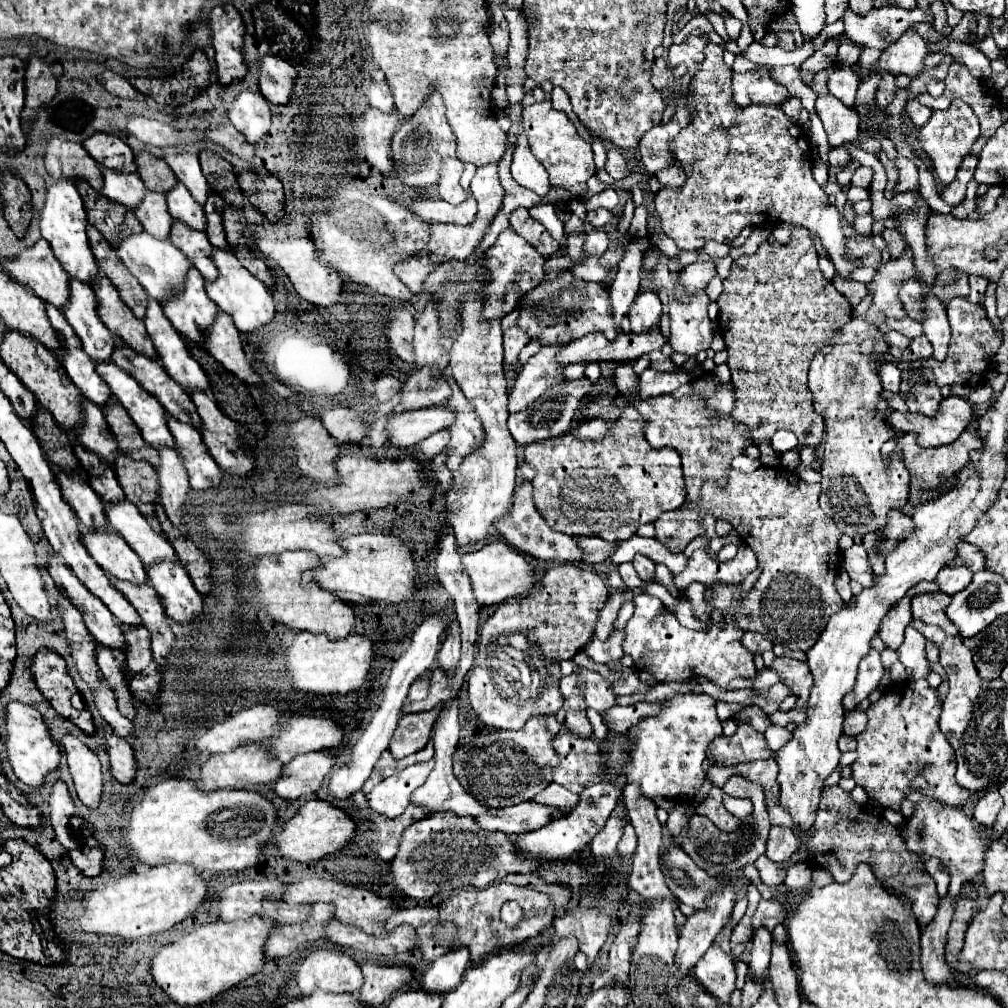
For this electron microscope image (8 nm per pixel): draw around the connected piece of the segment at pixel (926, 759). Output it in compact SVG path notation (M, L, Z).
M908 680L908 682L902 682L900 686L890 686L888 690L884 690L884 696L876 704L870 704L870 708L866 710L868 724L866 724L866 730L856 736L858 760L852 764L852 770L854 770L852 778L856 780L858 786L866 790L870 798L878 800L884 808L900 812L900 804L910 790L918 790L950 806L964 806L966 800L970 798L970 792L958 786L954 778L954 772L956 772L954 750L944 738L944 734L940 734L940 728L938 728L940 706L942 704L938 702L936 690L930 688L926 680Z

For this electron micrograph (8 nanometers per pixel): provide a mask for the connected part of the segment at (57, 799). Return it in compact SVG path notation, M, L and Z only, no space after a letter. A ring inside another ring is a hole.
M56 782L52 786L52 796L50 796L50 822L54 826L56 838L62 846L66 846L68 850L76 850L78 840L70 834L70 818L76 816L76 808L74 802L68 794L68 788L64 782Z

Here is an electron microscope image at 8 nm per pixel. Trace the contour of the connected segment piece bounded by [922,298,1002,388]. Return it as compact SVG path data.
M956 298L946 306L948 320L952 326L952 340L950 350L944 362L928 360L922 362L922 366L930 366L934 370L934 378L938 386L950 386L950 384L964 384L964 386L980 386L986 382L986 374L994 366L994 356L1002 344L1002 330L994 328L994 324L986 318L986 310L982 304L970 304L966 298Z

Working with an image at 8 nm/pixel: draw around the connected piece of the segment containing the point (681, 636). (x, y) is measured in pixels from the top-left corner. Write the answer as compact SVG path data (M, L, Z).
M640 594L634 598L634 616L628 620L624 632L624 652L632 656L634 668L638 672L650 672L656 682L684 682L698 676L706 676L716 686L726 688L734 678L756 676L752 652L748 652L740 642L744 634L740 628L726 624L726 628L720 630L710 624L710 628L704 632L688 630L676 620L674 614L662 612L662 602L654 596Z

